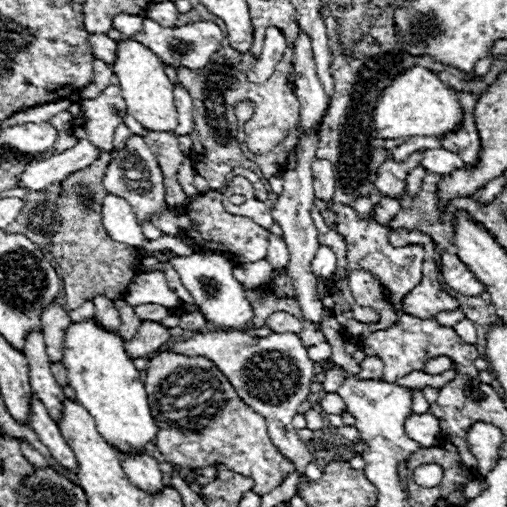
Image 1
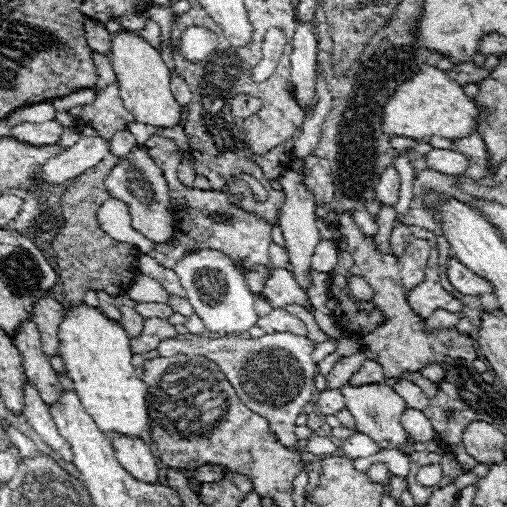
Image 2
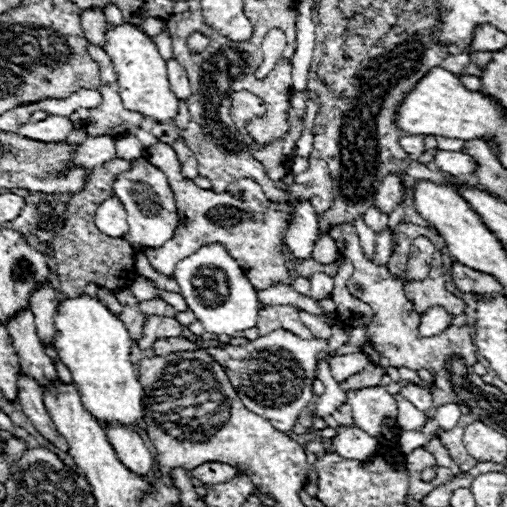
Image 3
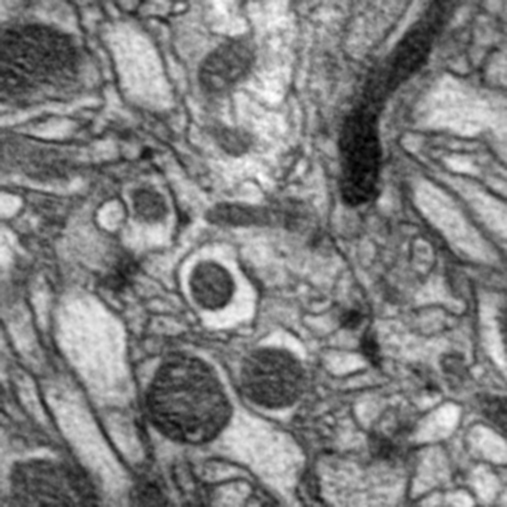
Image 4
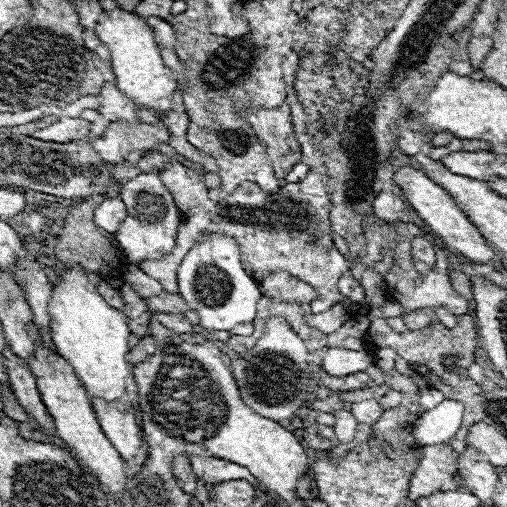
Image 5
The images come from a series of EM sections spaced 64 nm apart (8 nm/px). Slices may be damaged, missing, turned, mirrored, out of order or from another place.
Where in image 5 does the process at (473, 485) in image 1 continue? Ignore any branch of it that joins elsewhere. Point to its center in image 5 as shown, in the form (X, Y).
(443, 503)

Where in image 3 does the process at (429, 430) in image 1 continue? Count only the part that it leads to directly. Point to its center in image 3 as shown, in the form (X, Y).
(409, 419)

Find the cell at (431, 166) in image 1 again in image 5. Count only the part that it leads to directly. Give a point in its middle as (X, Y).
(483, 165)

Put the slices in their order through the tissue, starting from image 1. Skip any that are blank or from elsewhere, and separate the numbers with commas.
1, 2, 3, 4, 5

